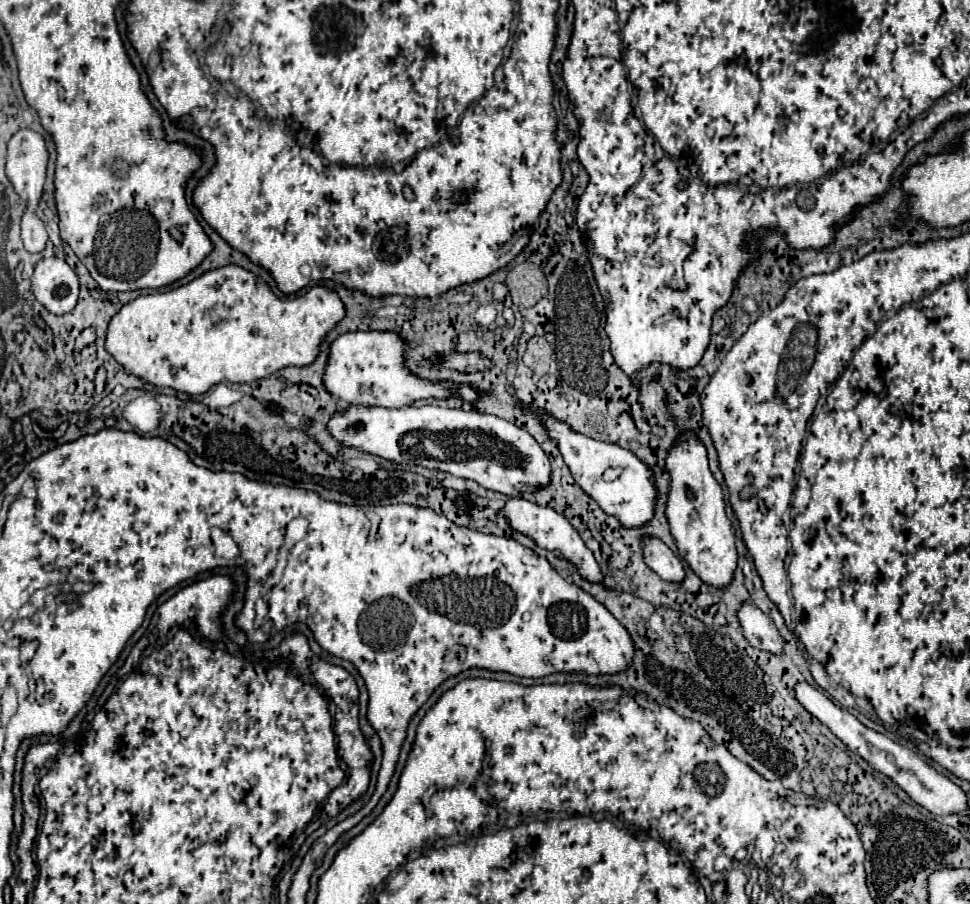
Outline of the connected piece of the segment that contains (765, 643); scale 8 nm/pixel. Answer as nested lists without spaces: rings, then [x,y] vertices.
[[[750,600],[740,604],[738,620],[740,620],[740,626],[742,626],[742,632],[744,632],[746,640],[754,648],[760,648],[760,650],[766,650],[766,652],[772,652],[772,654],[782,652],[782,638],[778,634],[778,628]]]

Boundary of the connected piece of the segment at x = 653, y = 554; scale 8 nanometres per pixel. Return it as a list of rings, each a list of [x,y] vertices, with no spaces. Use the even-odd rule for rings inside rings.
[[[656,536],[642,538],[642,552],[644,562],[664,580],[680,582],[684,580],[684,566],[678,556]]]

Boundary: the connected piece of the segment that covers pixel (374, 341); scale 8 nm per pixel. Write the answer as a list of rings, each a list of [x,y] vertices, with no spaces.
[[[346,332],[338,336],[330,346],[330,358],[324,374],[324,386],[330,394],[338,396],[348,404],[368,404],[368,406],[384,406],[384,408],[400,408],[408,406],[414,400],[426,398],[462,398],[468,402],[476,402],[480,398],[480,390],[470,384],[454,384],[448,380],[430,382],[414,376],[404,366],[404,352],[408,342],[396,332]]]

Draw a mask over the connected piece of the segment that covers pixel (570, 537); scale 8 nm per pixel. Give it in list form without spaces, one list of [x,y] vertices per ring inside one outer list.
[[[510,498],[510,500],[506,502],[502,514],[508,518],[508,522],[510,522],[510,526],[512,526],[514,530],[518,530],[518,532],[522,532],[522,534],[534,538],[540,548],[544,548],[544,550],[560,550],[562,556],[564,556],[568,562],[572,562],[572,564],[578,566],[580,574],[582,574],[586,580],[590,580],[590,582],[604,582],[604,576],[602,576],[600,566],[598,566],[598,562],[594,560],[592,552],[586,548],[586,544],[582,542],[582,538],[578,536],[578,532],[570,526],[570,522],[568,522],[562,514],[558,514],[556,510],[544,508],[544,506],[538,506],[538,504],[532,504],[532,502],[528,502],[528,500],[524,500],[524,498]]]

